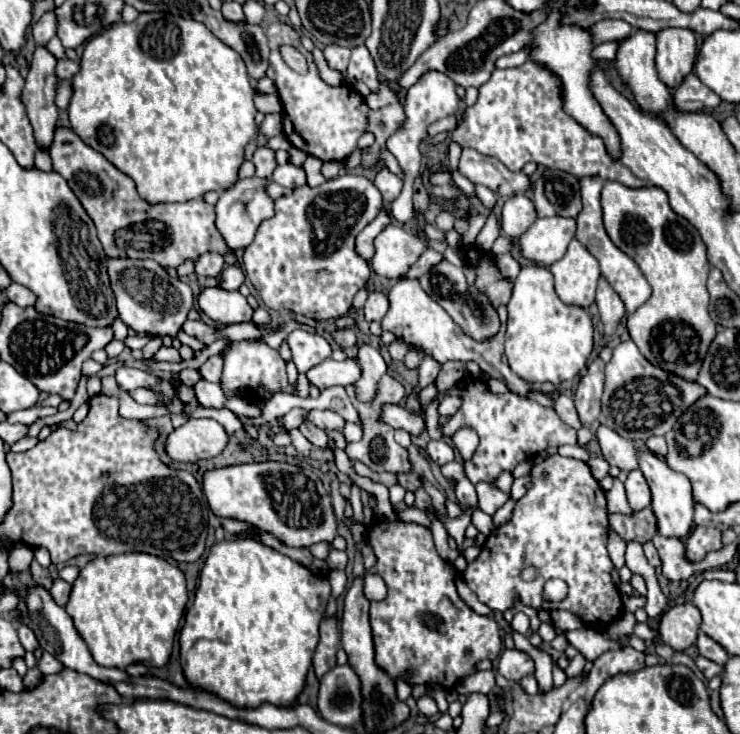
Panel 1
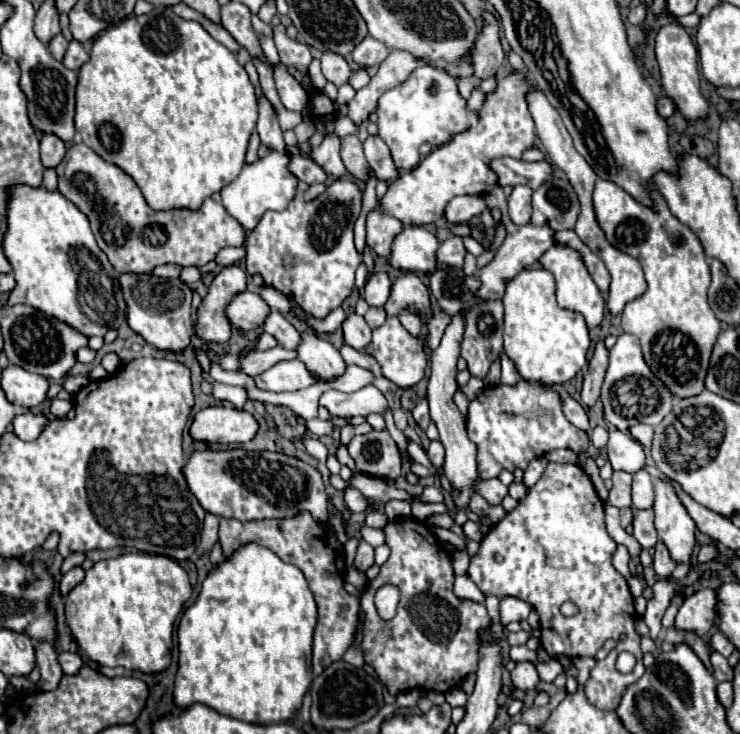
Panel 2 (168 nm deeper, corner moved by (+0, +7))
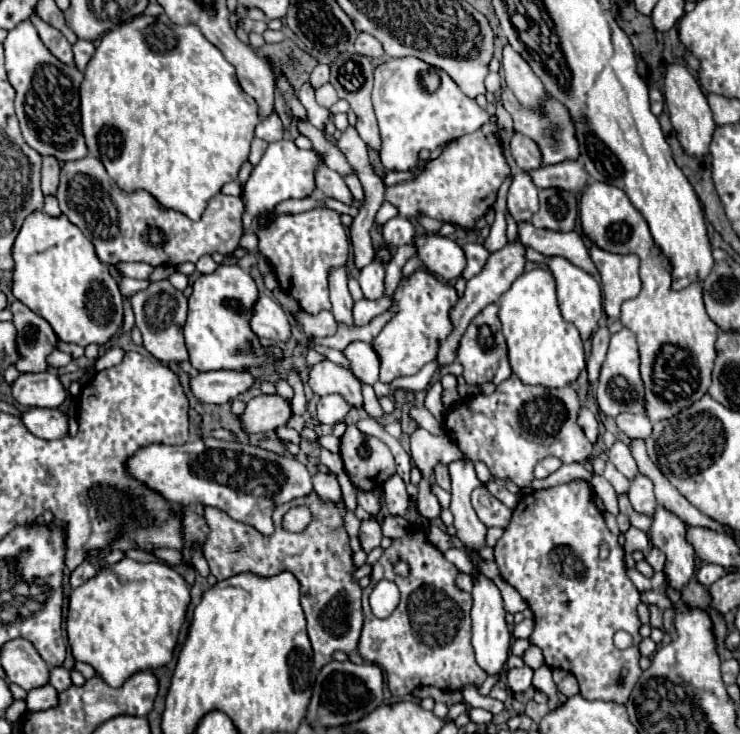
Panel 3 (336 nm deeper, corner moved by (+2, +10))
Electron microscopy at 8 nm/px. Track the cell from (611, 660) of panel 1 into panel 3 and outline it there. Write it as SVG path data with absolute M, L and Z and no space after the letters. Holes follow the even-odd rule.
M584 481L562 483L522 497L514 509L510 523L504 529L504 535L494 547L494 561L498 565L502 579L510 583L532 609L536 625L530 635L530 643L542 649L546 665L552 669L564 669L574 673L580 685L580 695L584 699L626 703L630 691L634 689L638 677L642 675L642 669L638 665L640 659L638 643L642 637L638 635L640 619L636 615L640 593L634 587L634 583L626 577L624 551L618 545L618 537L608 531L602 511L596 507L590 489L584 487ZM602 543L610 547L610 555L606 559L598 557ZM618 629L624 629L634 637L630 649L620 651L614 647L612 637ZM622 667L626 667L628 673L620 683Z

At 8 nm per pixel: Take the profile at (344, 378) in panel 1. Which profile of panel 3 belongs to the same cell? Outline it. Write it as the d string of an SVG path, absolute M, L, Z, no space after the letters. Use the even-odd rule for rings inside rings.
M210 371L198 373L190 379L192 393L204 403L228 403L236 399L240 393L246 393L254 385L254 377L250 371Z

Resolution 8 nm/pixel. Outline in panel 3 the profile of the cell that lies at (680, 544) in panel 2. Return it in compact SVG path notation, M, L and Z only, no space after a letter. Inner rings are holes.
M664 505L656 507L648 535L652 545L666 555L664 573L668 585L674 589L684 587L696 571L694 549L686 541L686 529L686 523L680 517L674 517L670 509L666 509Z

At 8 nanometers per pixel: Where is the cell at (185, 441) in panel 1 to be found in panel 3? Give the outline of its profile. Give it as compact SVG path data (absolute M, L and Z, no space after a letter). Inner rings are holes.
M260 395L246 403L244 413L238 417L238 423L244 433L264 433L274 431L290 419L292 409L278 395Z

